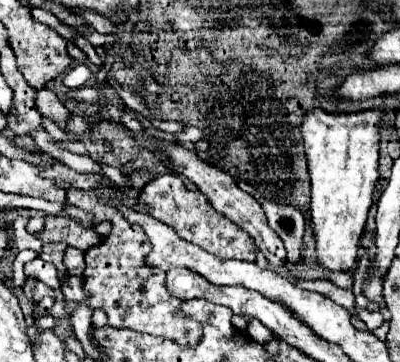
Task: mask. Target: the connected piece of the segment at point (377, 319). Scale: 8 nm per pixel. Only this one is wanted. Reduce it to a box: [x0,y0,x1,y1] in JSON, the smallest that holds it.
[358,309,384,331]

